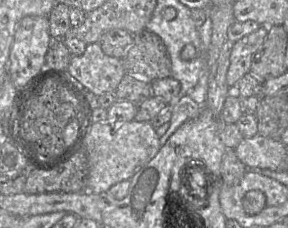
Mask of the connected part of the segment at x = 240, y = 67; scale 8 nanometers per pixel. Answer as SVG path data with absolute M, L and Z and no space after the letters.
M260 27L234 43L226 75L226 81L230 88L234 89L238 81L249 73L252 58L263 44L267 35L267 28Z

